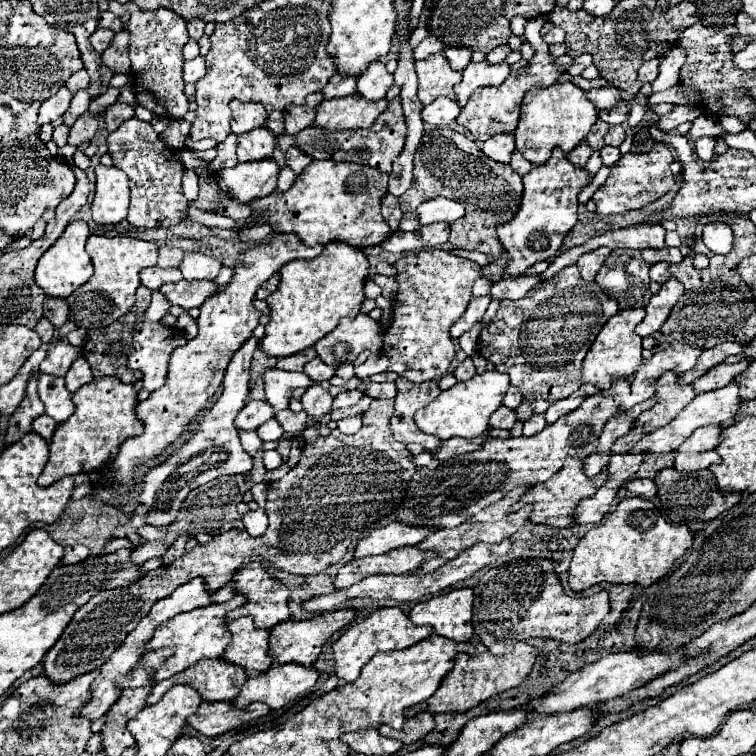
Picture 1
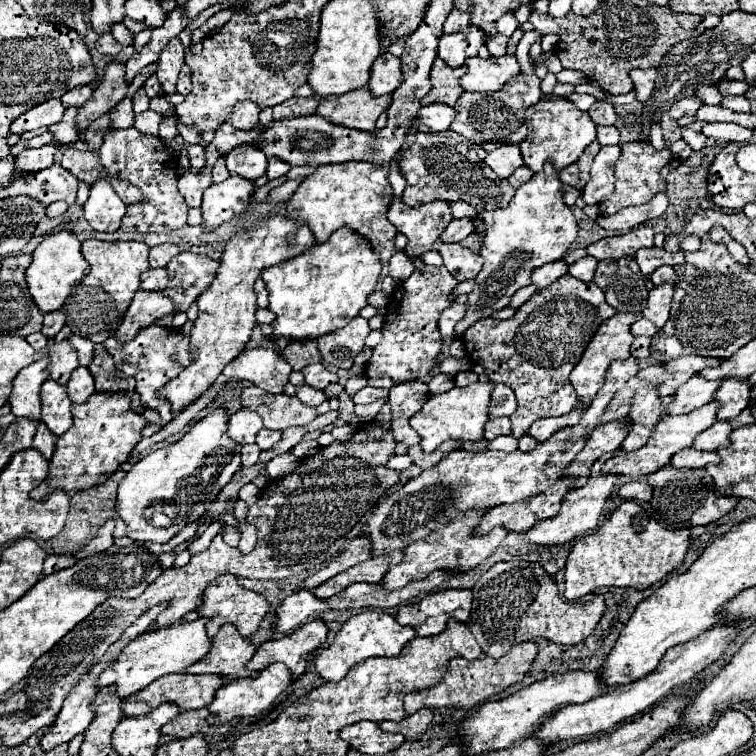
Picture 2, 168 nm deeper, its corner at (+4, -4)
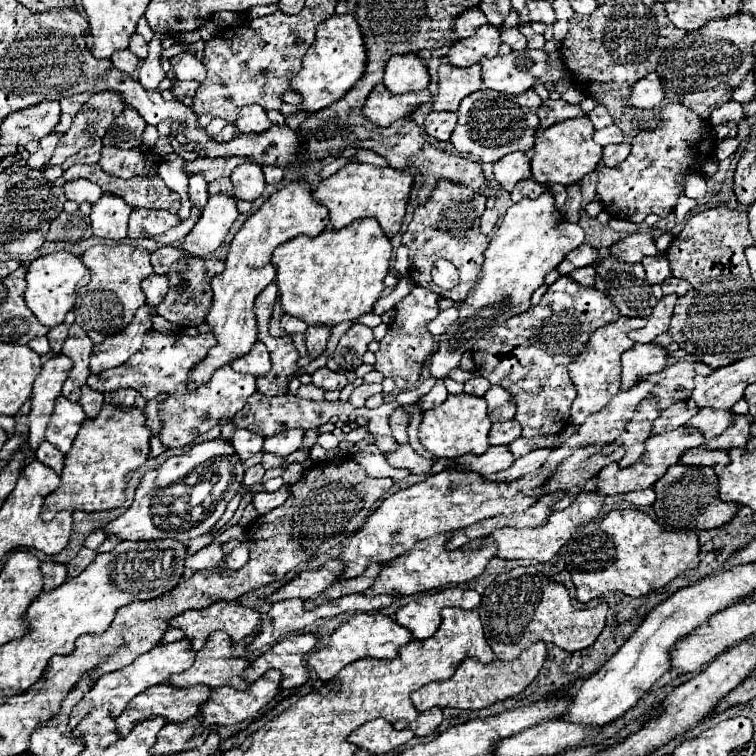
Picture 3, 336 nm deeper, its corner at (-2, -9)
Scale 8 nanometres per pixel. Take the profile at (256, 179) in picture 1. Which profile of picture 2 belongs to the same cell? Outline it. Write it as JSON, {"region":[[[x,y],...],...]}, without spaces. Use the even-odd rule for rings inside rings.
{"region":[[[230,175],[222,183],[214,183],[204,191],[202,201],[202,227],[204,231],[214,231],[224,221],[230,221],[238,213],[242,213],[250,203],[252,181]]]}

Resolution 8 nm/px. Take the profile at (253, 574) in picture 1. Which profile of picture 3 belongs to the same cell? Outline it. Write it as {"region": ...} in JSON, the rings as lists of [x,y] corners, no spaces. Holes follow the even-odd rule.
{"region":[[[216,600],[200,610],[186,610],[176,616],[170,626],[182,628],[192,640],[192,650],[202,650],[206,638],[216,630],[226,630],[234,642],[254,634],[260,626],[260,612],[242,606],[238,600]]]}

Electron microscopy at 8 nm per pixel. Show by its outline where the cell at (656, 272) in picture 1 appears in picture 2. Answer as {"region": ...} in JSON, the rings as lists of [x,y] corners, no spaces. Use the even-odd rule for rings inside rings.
{"region":[[[658,267],[652,275],[650,275],[650,279],[652,279],[652,283],[658,287],[658,285],[662,285],[662,283],[672,283],[672,285],[676,285],[678,281],[680,281],[680,277],[676,275],[676,271],[672,269],[672,267]]]}

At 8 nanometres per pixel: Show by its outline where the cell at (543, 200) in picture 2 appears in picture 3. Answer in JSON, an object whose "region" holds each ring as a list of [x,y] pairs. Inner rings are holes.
{"region":[[[544,186],[542,196],[534,198],[534,200],[522,198],[520,202],[510,206],[506,210],[502,224],[496,228],[494,236],[490,238],[490,244],[484,252],[486,260],[484,260],[482,272],[480,272],[474,288],[468,292],[466,306],[460,308],[458,322],[454,326],[450,326],[450,330],[446,330],[446,334],[442,334],[438,350],[430,356],[430,374],[434,378],[446,378],[448,372],[460,364],[462,354],[466,350],[470,350],[476,344],[476,340],[480,340],[492,326],[498,326],[498,324],[506,322],[508,318],[526,312],[530,308],[530,296],[540,284],[544,284],[544,276],[548,272],[552,272],[566,258],[566,254],[572,252],[574,248],[578,248],[582,242],[584,242],[584,230],[578,224],[570,224],[568,220],[562,218],[560,210],[554,204],[554,196],[550,192],[550,186]]]}

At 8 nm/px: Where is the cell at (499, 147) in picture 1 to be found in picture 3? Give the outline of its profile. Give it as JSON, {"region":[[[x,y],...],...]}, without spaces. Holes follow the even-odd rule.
{"region":[[[524,152],[506,154],[506,158],[500,158],[498,162],[494,162],[494,176],[506,192],[512,192],[520,180],[532,176],[528,154]]]}

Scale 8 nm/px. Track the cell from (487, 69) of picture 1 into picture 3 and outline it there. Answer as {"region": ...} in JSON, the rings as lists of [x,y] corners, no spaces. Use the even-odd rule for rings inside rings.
{"region":[[[516,50],[508,56],[482,58],[482,88],[498,90],[504,94],[522,94],[530,90],[534,80],[540,78],[542,84],[558,82],[566,78],[564,68],[552,68],[546,64],[546,54],[540,50]]]}

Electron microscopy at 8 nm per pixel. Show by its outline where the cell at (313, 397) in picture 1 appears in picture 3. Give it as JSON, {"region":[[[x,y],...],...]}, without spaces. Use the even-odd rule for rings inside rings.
{"region":[[[306,384],[306,386],[300,386],[300,390],[298,390],[298,396],[300,396],[300,398],[304,398],[304,400],[322,402],[322,400],[324,400],[324,390],[316,388],[314,384]]]}

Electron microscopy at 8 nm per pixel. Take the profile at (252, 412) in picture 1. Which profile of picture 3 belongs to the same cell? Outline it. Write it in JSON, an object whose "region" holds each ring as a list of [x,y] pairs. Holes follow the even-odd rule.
{"region":[[[236,428],[234,436],[232,436],[232,446],[238,452],[238,456],[244,460],[252,458],[254,454],[262,452],[262,444],[264,444],[264,436],[256,434],[252,430],[246,428]]]}

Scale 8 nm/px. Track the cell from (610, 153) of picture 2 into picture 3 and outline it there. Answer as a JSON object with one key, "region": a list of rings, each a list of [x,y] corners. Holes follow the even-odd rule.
{"region":[[[610,144],[604,148],[602,164],[604,166],[618,166],[626,160],[628,154],[630,154],[630,144]]]}

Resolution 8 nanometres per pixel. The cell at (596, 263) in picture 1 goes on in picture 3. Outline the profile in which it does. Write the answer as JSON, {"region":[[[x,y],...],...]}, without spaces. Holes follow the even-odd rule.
{"region":[[[592,266],[586,268],[578,268],[570,274],[570,278],[574,278],[578,284],[582,286],[594,286],[594,278],[596,278],[596,270]]]}

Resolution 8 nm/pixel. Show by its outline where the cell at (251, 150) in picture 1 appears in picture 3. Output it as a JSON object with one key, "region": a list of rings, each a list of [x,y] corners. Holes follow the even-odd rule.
{"region":[[[244,162],[236,166],[234,172],[230,174],[230,180],[234,184],[234,194],[240,200],[256,200],[258,196],[262,196],[266,188],[262,166],[254,162]]]}

